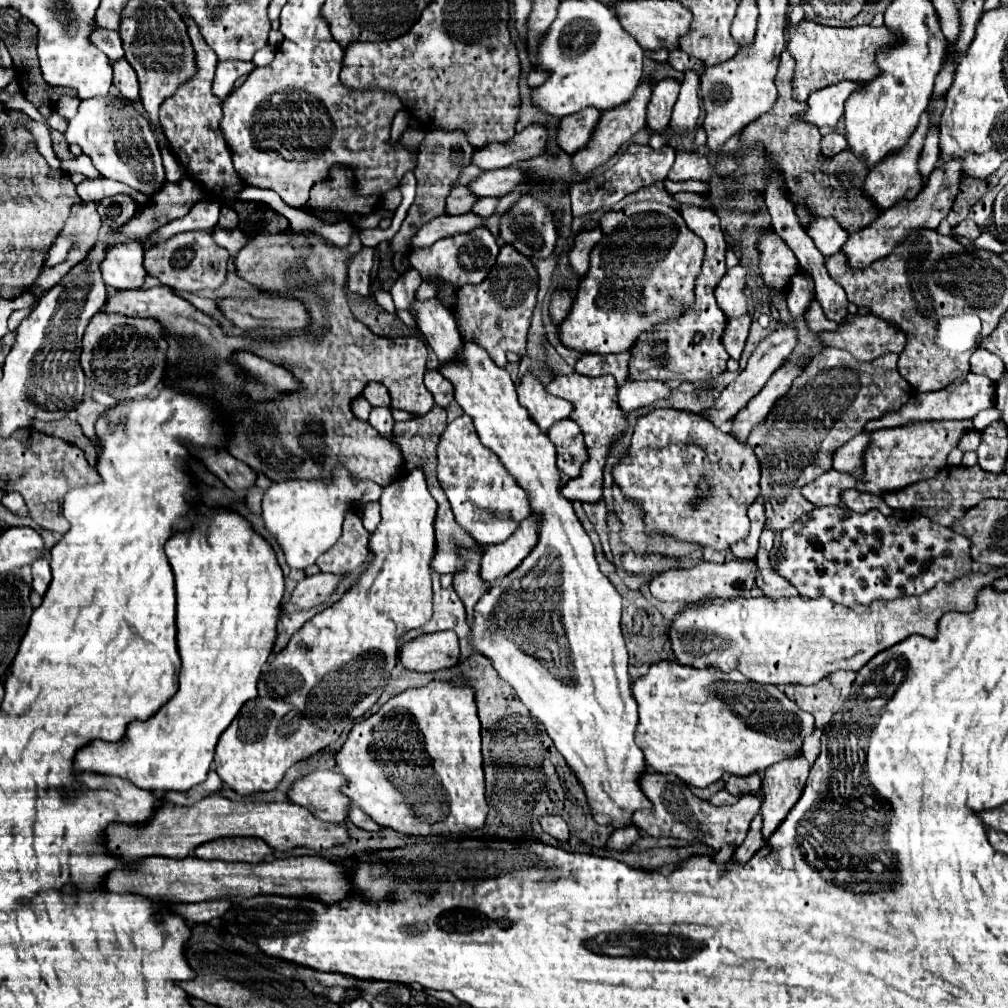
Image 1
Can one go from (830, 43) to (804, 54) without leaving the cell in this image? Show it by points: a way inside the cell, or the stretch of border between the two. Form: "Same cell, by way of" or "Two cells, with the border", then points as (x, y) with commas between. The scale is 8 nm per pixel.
Same cell, by way of (816, 46)

